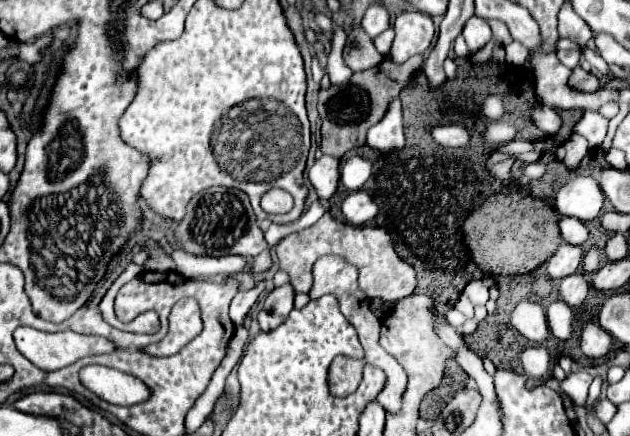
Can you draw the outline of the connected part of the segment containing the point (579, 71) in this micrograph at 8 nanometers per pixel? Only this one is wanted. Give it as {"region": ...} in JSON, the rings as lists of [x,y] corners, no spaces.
{"region":[[[576,68],[576,70],[572,70],[570,86],[584,90],[584,92],[594,92],[600,88],[600,78],[594,72],[586,72],[584,68]]]}

